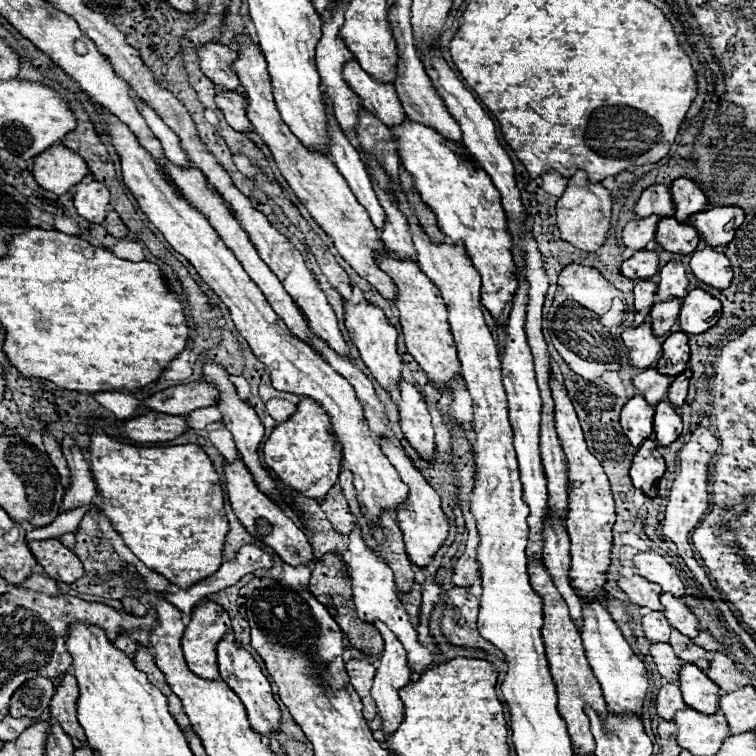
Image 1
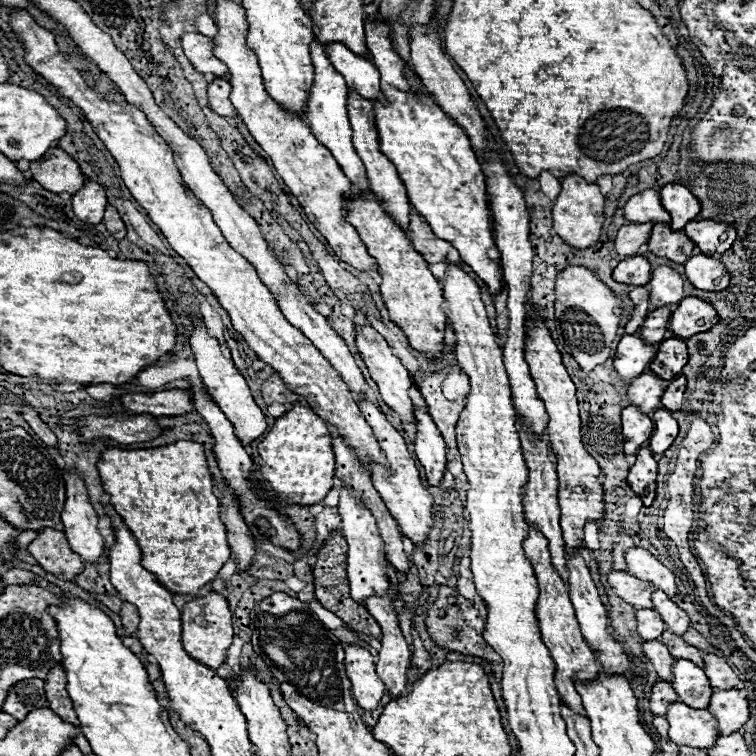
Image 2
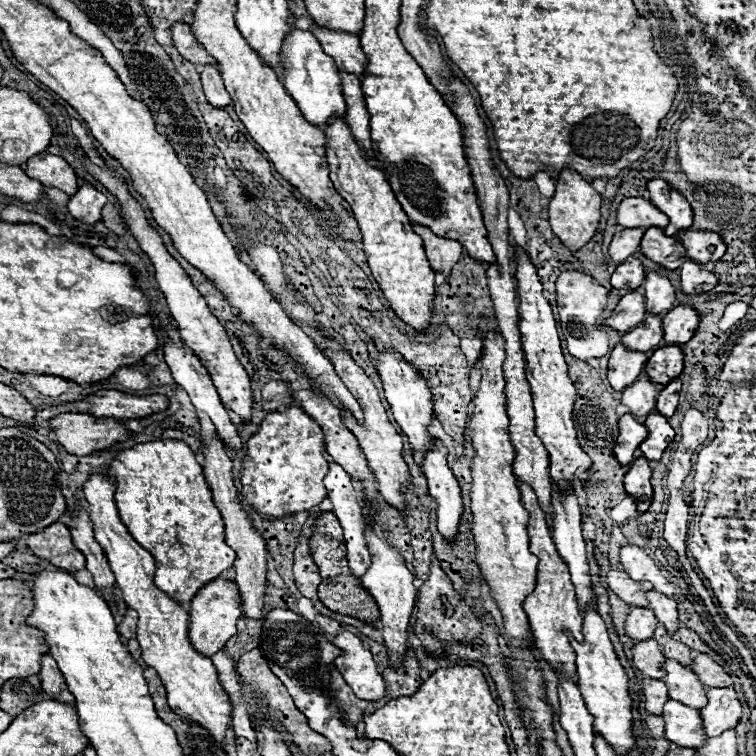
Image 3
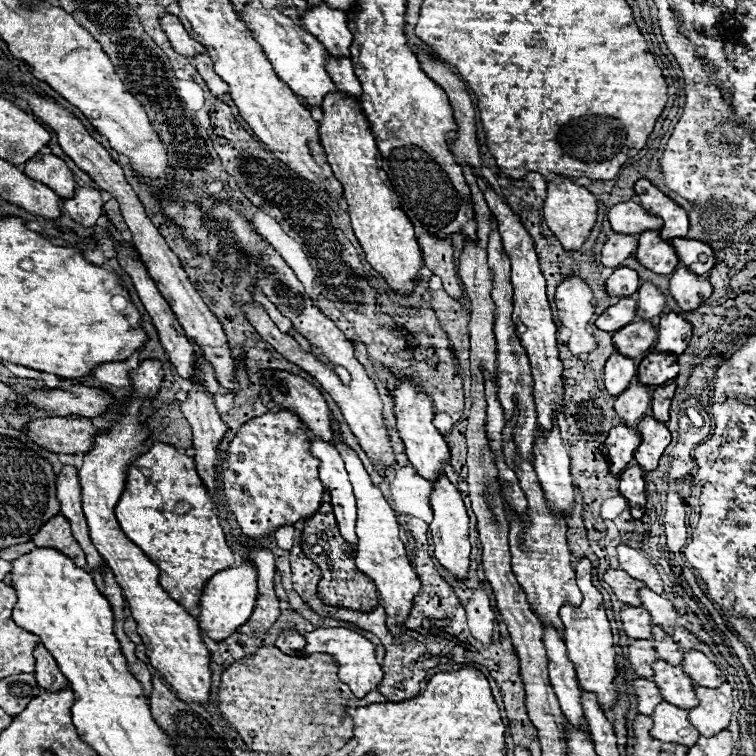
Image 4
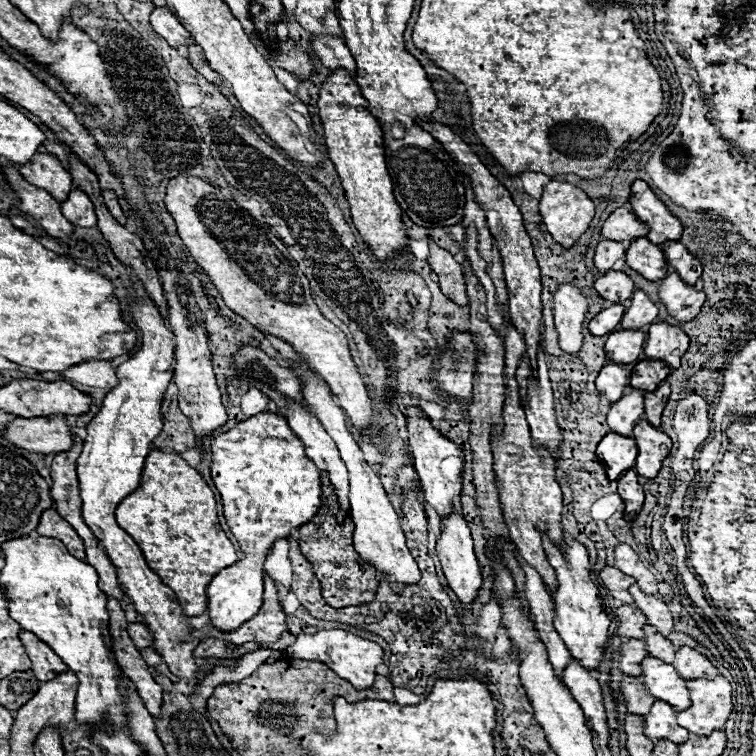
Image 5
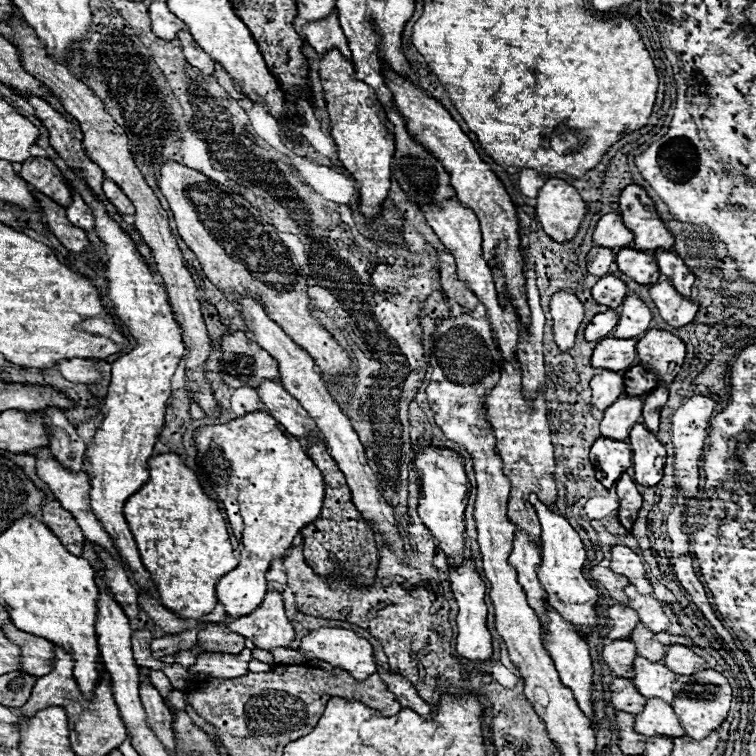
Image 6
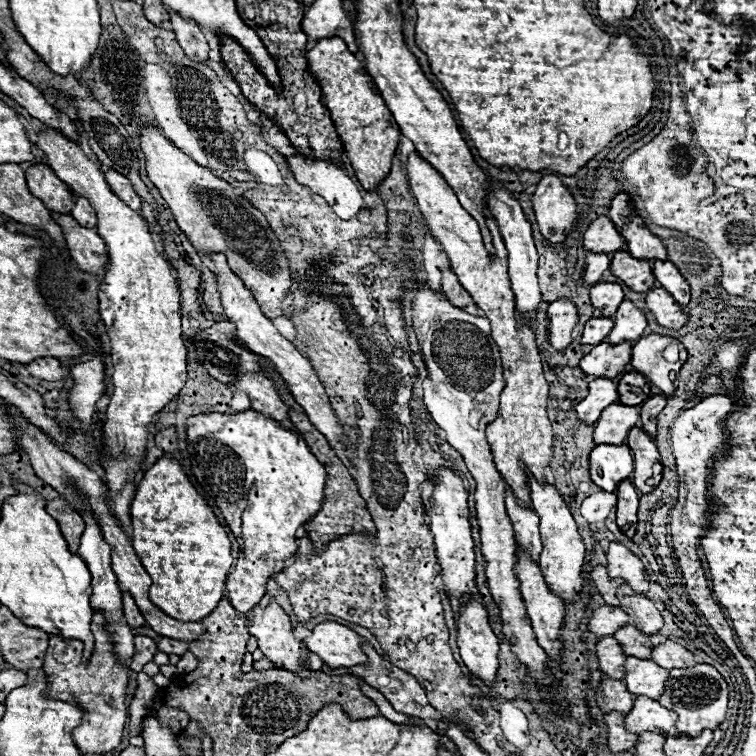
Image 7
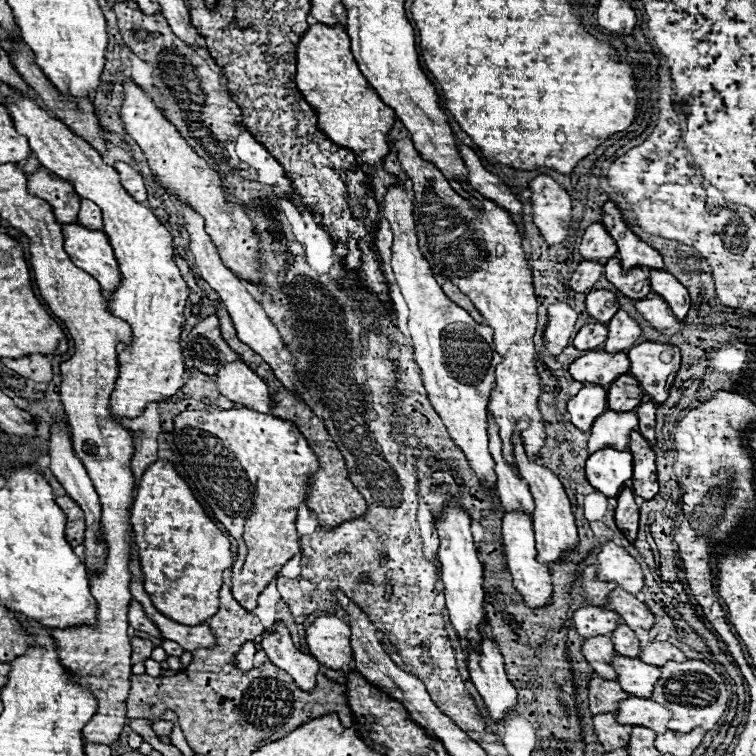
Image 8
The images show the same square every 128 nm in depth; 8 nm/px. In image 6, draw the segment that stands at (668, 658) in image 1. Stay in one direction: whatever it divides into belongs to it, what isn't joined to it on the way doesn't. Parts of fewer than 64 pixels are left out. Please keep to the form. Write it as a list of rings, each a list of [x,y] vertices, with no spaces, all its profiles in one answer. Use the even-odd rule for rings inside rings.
[[[614,640],[608,646],[604,646],[602,656],[606,660],[606,664],[610,666],[610,670],[614,672],[614,676],[620,678],[634,678],[634,670],[632,670],[632,662],[636,660],[636,646],[632,640]]]

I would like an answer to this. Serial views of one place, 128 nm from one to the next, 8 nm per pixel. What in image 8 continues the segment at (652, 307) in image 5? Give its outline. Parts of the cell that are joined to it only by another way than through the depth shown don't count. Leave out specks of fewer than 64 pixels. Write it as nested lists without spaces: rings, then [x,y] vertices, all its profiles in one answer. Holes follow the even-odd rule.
[[[618,310],[614,318],[608,322],[608,338],[604,342],[606,352],[624,352],[634,346],[640,336],[640,326],[634,318],[630,318],[624,310]]]

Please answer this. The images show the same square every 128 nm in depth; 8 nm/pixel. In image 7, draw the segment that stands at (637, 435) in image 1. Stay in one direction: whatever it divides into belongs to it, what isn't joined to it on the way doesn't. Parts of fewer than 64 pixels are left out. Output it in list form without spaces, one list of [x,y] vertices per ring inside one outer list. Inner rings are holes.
[[[594,446],[590,454],[590,474],[596,486],[604,492],[614,492],[616,486],[634,470],[630,448],[624,446]]]

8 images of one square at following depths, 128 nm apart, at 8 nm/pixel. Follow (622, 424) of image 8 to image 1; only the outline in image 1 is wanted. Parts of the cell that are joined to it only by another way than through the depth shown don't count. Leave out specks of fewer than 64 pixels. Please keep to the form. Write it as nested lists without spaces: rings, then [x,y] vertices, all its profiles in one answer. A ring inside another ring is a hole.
[[[648,368],[642,370],[640,374],[634,376],[634,386],[638,388],[638,392],[646,398],[646,402],[650,406],[656,406],[658,402],[662,402],[668,394],[668,386],[674,382],[672,376],[662,376],[658,370]]]

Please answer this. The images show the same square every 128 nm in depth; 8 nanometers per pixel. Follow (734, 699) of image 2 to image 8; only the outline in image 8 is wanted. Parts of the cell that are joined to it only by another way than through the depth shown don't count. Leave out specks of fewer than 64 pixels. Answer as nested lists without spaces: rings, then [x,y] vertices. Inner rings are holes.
[[[670,660],[662,666],[662,678],[656,682],[652,700],[656,700],[658,704],[674,712],[672,720],[668,722],[670,730],[688,734],[698,726],[710,730],[722,718],[728,704],[728,692],[722,682],[722,676],[714,668],[710,668],[706,662],[702,660],[672,662]]]

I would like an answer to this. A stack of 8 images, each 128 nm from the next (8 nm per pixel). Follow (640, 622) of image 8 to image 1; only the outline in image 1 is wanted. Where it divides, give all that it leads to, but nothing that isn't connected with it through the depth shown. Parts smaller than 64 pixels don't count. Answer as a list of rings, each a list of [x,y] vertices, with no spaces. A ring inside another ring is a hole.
[[[662,594],[662,604],[666,608],[664,614],[666,614],[668,622],[676,630],[680,630],[688,638],[696,638],[698,636],[698,618],[682,600],[674,598],[672,594]]]

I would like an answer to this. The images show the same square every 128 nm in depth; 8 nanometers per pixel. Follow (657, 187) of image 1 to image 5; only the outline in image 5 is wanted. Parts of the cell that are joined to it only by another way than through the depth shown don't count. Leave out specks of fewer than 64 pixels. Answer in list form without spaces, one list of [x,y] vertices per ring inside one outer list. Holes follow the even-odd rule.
[[[626,206],[616,208],[602,226],[602,236],[608,240],[616,240],[616,242],[634,240],[634,238],[640,238],[646,234],[648,234],[648,226],[642,224],[632,214],[632,210],[628,210]]]

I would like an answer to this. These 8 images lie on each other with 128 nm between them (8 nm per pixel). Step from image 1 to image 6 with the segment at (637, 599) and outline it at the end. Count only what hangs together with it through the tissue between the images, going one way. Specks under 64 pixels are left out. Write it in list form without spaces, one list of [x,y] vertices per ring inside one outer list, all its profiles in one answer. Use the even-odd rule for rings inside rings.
[[[594,566],[594,568],[590,570],[590,576],[592,576],[594,580],[598,580],[598,582],[610,592],[610,596],[612,596],[616,602],[620,602],[620,604],[626,604],[626,602],[628,602],[628,598],[626,598],[626,594],[624,594],[624,586],[628,586],[630,582],[628,582],[624,576],[612,572],[612,570],[606,568],[606,566]]]

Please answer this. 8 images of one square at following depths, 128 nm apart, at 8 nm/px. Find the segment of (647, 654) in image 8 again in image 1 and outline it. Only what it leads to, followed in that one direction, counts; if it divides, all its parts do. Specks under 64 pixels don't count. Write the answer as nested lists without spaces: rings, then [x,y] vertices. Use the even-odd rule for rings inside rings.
[[[722,652],[714,654],[714,660],[710,662],[710,668],[706,670],[706,674],[720,686],[720,690],[728,692],[728,690],[740,690],[740,686],[748,686],[750,678],[744,676],[736,664],[732,662],[732,658],[728,658]]]

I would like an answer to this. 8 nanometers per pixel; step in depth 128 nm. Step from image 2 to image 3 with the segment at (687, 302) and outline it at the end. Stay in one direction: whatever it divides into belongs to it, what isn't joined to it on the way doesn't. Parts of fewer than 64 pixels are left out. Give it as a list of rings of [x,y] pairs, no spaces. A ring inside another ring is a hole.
[[[676,306],[672,308],[666,316],[664,316],[664,340],[666,344],[678,344],[682,346],[684,342],[688,342],[700,322],[700,316],[696,314],[696,310],[692,310],[692,306]]]

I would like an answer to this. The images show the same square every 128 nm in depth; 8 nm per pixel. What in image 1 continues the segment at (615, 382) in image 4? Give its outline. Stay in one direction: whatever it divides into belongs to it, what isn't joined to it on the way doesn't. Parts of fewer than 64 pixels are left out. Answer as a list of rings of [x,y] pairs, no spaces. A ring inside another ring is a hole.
[[[646,320],[644,324],[636,326],[636,328],[626,328],[622,332],[622,340],[630,350],[630,362],[634,364],[634,368],[650,368],[662,350],[662,340],[660,336],[654,334],[652,324]]]

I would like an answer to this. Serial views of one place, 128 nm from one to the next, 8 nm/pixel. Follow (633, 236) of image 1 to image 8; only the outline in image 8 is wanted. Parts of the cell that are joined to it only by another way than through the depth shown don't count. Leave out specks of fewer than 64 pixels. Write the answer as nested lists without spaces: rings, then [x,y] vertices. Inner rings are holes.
[[[582,260],[570,278],[570,288],[574,292],[588,292],[604,274],[604,264],[598,260]]]

